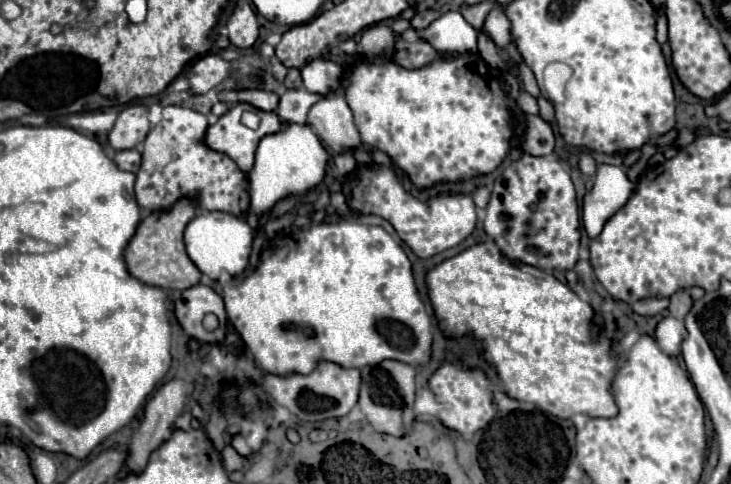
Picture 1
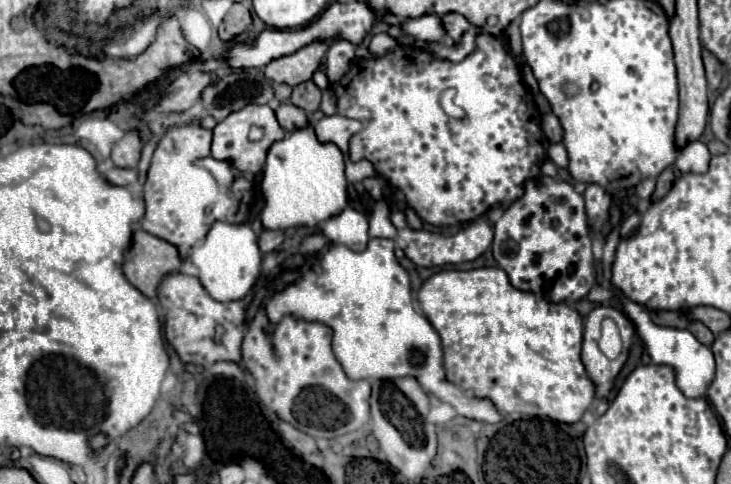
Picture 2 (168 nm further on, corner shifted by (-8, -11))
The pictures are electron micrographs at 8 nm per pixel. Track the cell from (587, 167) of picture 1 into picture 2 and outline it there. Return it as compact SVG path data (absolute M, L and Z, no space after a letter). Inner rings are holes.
M587 184L583 198L585 198L585 208L587 208L587 216L593 232L603 232L605 222L609 218L611 196L599 184Z

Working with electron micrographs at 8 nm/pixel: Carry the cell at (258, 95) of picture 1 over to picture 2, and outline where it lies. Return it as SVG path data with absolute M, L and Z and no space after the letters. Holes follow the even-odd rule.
M279 104L279 106L275 108L275 116L277 116L277 122L279 122L287 132L299 130L299 128L303 128L303 126L309 124L307 114L305 114L301 108L293 106L293 104Z

